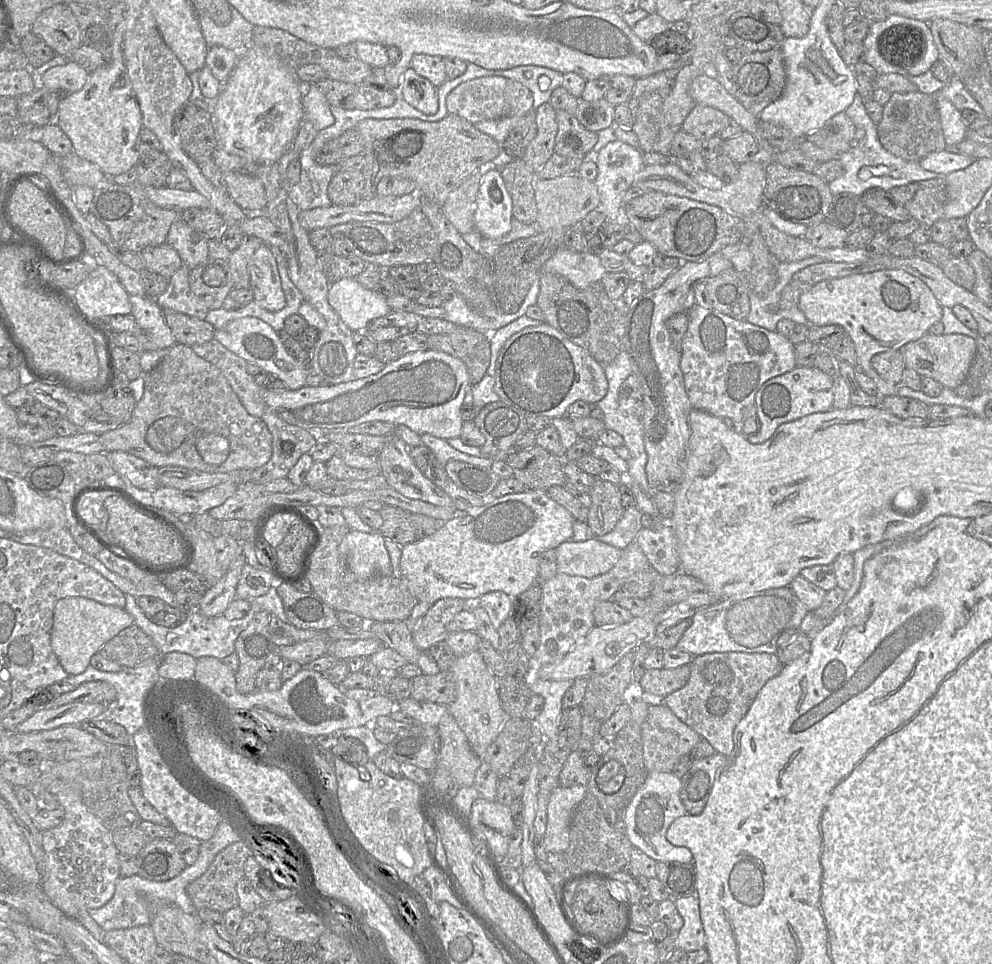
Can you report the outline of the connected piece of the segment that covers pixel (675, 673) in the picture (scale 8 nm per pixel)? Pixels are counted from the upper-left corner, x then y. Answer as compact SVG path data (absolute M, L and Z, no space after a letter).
M682 665L674 669L648 669L640 680L645 692L666 697L684 687L690 677L690 666Z

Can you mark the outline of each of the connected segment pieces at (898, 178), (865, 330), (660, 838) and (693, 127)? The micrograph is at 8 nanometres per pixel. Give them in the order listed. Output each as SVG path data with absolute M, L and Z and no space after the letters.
M858 92L852 104L844 112L855 126L860 126L865 130L865 137L860 142L854 143L848 151L839 155L844 173L839 178L828 183L834 196L840 193L862 196L864 192L872 188L882 188L889 192L894 187L904 186L912 182L945 177L923 169L917 161L904 160L889 153L880 143L877 125L872 122L867 114L862 97Z
M894 269L820 281L801 295L798 307L813 325L840 325L846 330L855 345L859 369L875 382L881 399L897 395L900 385L885 381L873 368L872 357L918 340L943 315L943 307L922 280Z
M650 772L643 786L629 803L625 814L625 833L633 846L654 860L693 863L692 852L684 846L674 846L666 837L670 825L687 814L680 799L681 779L672 772Z
M696 104L684 120L681 129L701 141L706 141L718 135L731 120L718 109Z

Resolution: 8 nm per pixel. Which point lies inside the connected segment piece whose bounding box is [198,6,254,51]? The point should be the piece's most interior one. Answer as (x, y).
(237, 35)

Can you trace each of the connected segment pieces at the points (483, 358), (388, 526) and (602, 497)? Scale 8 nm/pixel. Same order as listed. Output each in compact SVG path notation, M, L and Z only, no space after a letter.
M456 326L448 334L428 336L430 350L444 352L462 360L471 384L485 376L491 359L490 335L466 326Z
M385 505L379 512L383 524L378 531L399 546L416 542L424 537L422 530L410 521L411 512L390 505Z
M597 478L589 494L592 504L586 523L595 537L605 535L614 529L625 510L618 485Z

